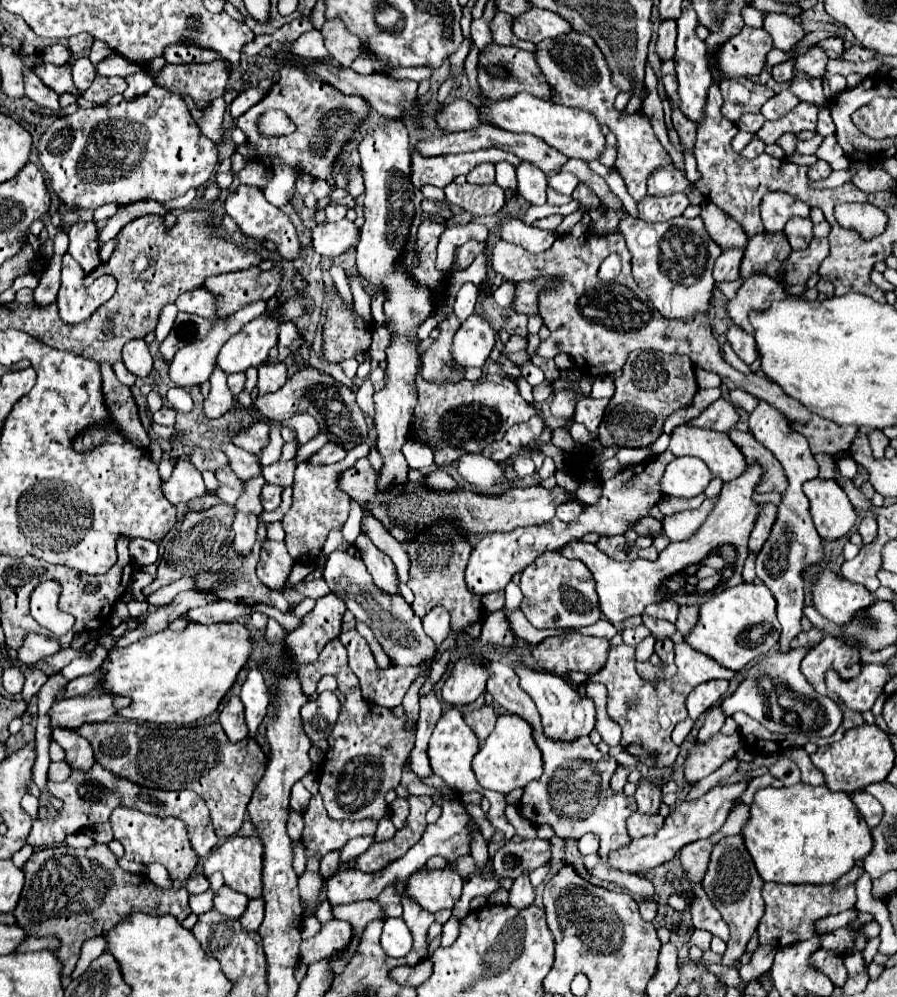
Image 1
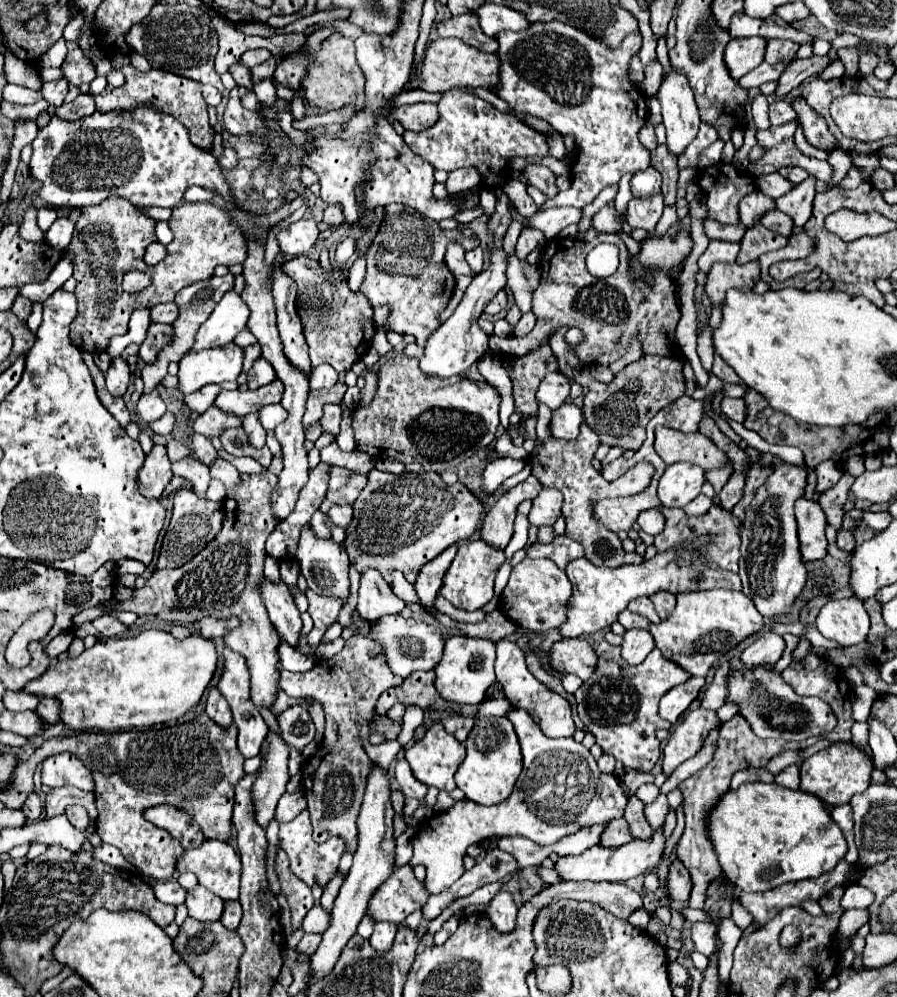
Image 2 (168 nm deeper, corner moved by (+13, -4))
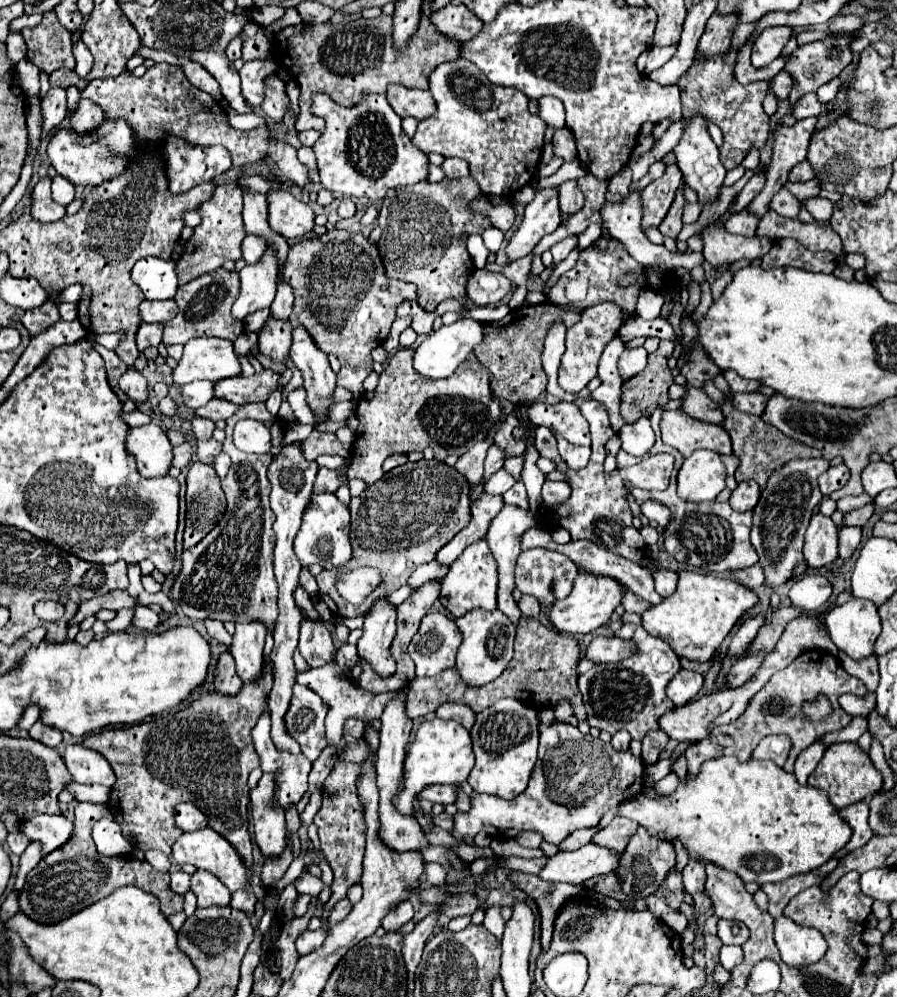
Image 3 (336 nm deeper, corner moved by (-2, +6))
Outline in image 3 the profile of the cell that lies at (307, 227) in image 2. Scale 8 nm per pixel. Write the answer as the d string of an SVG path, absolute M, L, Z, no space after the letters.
M283 189L267 193L267 211L271 229L287 239L301 239L313 229L315 213L311 207Z

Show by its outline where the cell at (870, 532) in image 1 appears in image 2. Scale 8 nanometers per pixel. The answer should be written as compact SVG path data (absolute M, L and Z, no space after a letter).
M842 529L842 531L838 533L838 541L836 541L836 545L838 545L840 549L844 549L844 551L852 551L852 549L856 547L856 539L854 539L854 535L852 535L850 531Z

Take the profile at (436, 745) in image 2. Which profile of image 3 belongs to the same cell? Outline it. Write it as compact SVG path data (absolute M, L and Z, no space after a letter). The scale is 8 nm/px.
M431 719L423 721L415 733L415 739L407 747L403 763L403 789L395 797L395 809L399 813L415 815L413 799L423 791L423 787L443 783L443 785L461 785L475 765L475 755L471 749L469 731L455 721Z

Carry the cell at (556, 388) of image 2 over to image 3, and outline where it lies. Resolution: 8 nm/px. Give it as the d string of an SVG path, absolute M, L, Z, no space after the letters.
M599 303L595 307L587 307L581 313L579 323L569 327L567 331L567 351L563 353L559 367L559 385L567 393L579 393L587 383L597 377L597 363L603 353L603 347L619 335L619 327L623 325L623 311L617 303Z

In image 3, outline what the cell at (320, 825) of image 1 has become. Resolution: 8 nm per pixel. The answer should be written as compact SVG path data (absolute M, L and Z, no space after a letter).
M303 873L299 879L297 879L297 891L299 893L307 893L311 897L317 897L319 891L323 889L323 881L313 877L311 873Z

